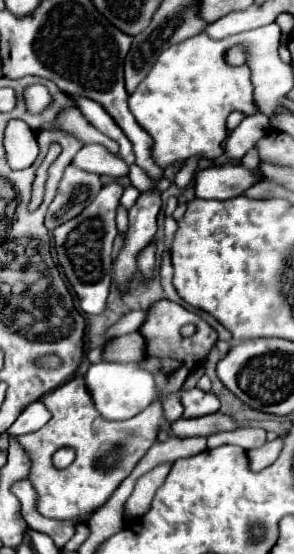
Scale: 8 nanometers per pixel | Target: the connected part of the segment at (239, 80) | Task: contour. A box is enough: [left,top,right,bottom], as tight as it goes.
[130,26,266,168]

